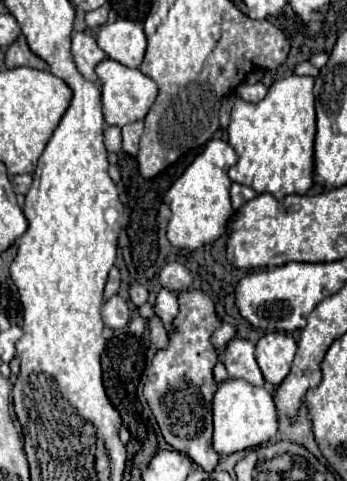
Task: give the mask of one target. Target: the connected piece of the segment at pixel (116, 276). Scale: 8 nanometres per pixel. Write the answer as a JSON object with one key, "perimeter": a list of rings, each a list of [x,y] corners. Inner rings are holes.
{"perimeter":[[[112,267],[110,269],[110,275],[108,275],[106,289],[104,289],[104,297],[116,295],[118,293],[118,287],[120,287],[120,271],[118,271],[118,267]]]}

